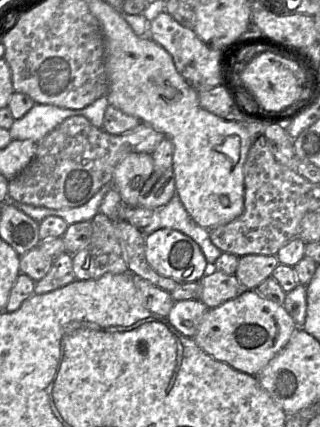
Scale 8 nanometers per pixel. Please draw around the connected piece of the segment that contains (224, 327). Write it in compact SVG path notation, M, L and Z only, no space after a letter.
M243 290L237 297L208 309L193 339L215 360L242 373L256 376L284 349L297 329L284 305L262 297L256 290Z

